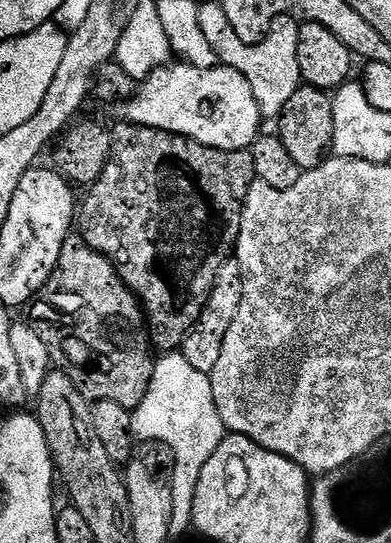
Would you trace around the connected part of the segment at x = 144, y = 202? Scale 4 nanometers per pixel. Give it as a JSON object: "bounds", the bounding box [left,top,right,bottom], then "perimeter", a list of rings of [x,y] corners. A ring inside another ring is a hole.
{"bounds":[79,124,255,354],"perimeter":[[[129,124],[123,128],[113,128],[111,132],[111,147],[109,161],[103,166],[103,174],[88,189],[85,201],[79,204],[79,228],[81,224],[80,239],[86,246],[98,255],[105,257],[117,272],[118,278],[125,287],[137,297],[138,304],[143,309],[143,317],[147,325],[149,343],[158,353],[168,354],[176,352],[184,345],[189,331],[199,322],[203,310],[209,301],[209,295],[221,268],[226,267],[228,258],[235,248],[237,238],[237,225],[241,223],[241,209],[245,203],[245,195],[255,182],[253,170],[249,162],[248,151],[220,152],[214,148],[205,148],[202,144],[194,144],[184,136],[172,136],[170,132],[159,132],[154,128],[138,128]]]}

